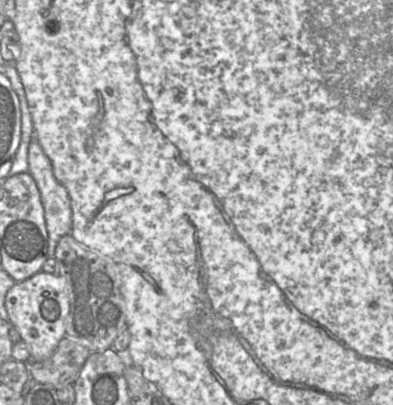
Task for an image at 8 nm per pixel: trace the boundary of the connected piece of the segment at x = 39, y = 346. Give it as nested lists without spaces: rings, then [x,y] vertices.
[[[43,271],[30,278],[16,282],[5,296],[5,309],[8,322],[20,333],[34,362],[47,360],[66,335],[66,318],[69,313],[67,285],[60,275]]]

